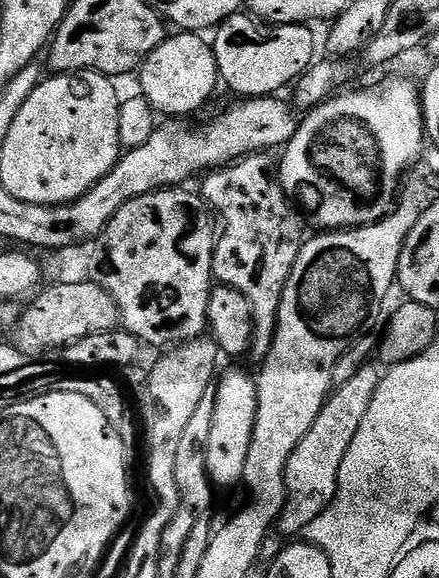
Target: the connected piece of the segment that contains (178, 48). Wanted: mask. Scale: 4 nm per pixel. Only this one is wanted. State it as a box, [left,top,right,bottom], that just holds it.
[141,31,220,119]

